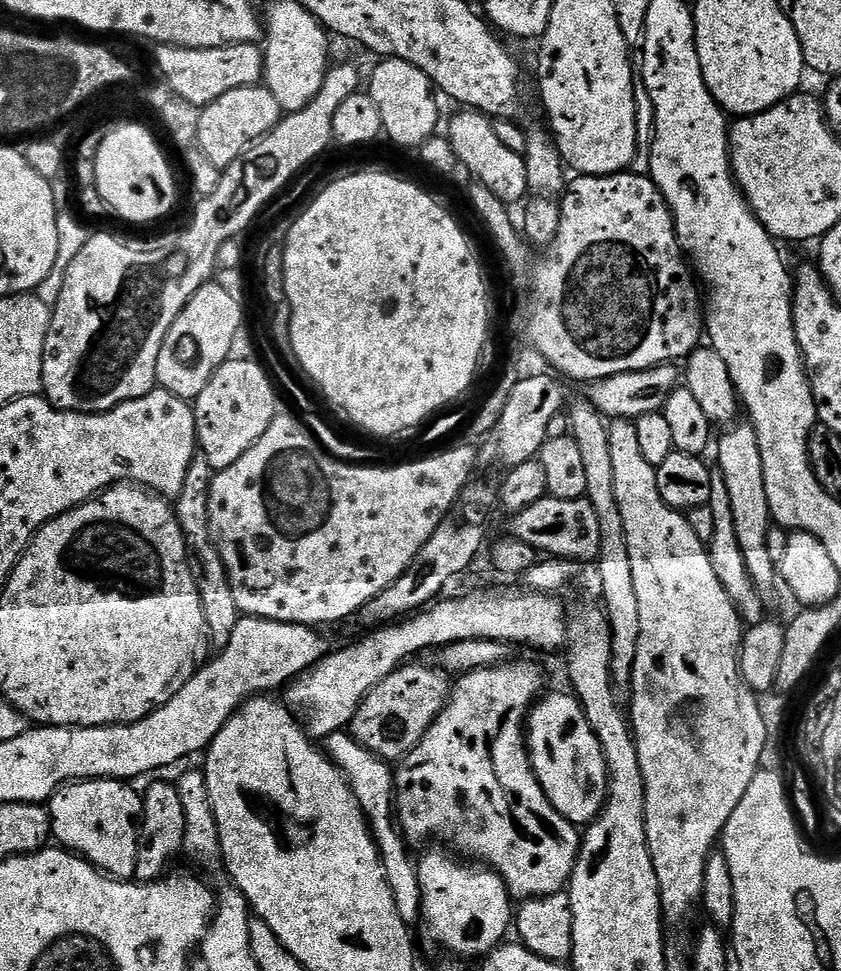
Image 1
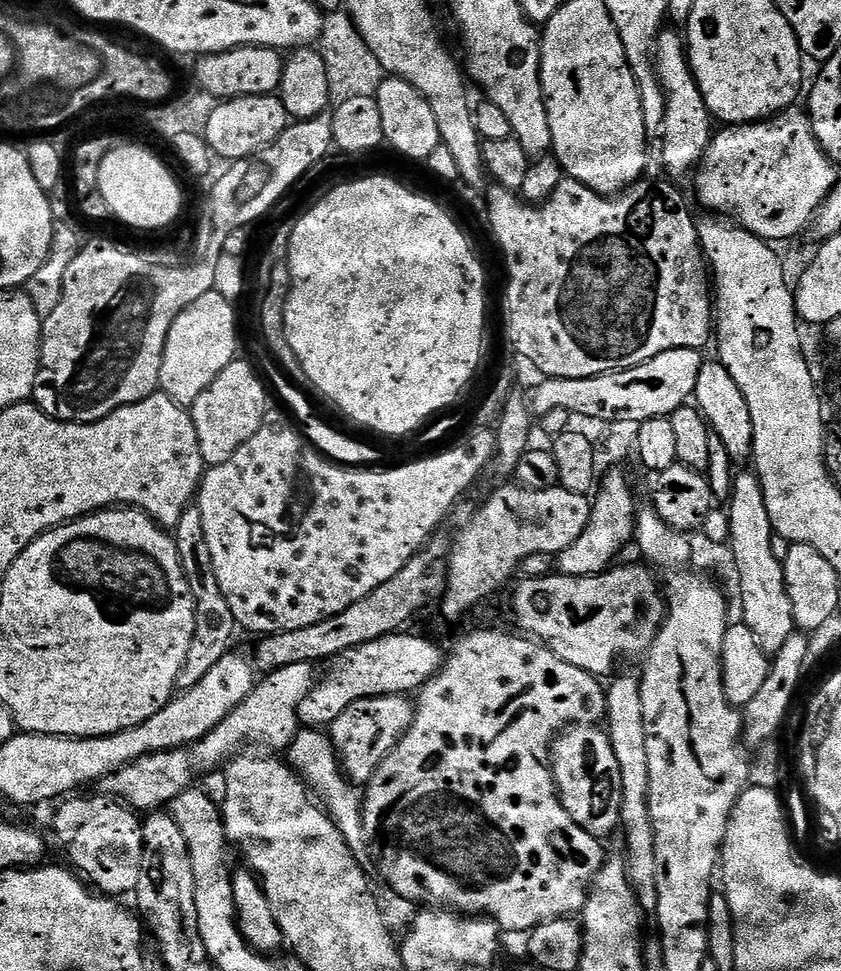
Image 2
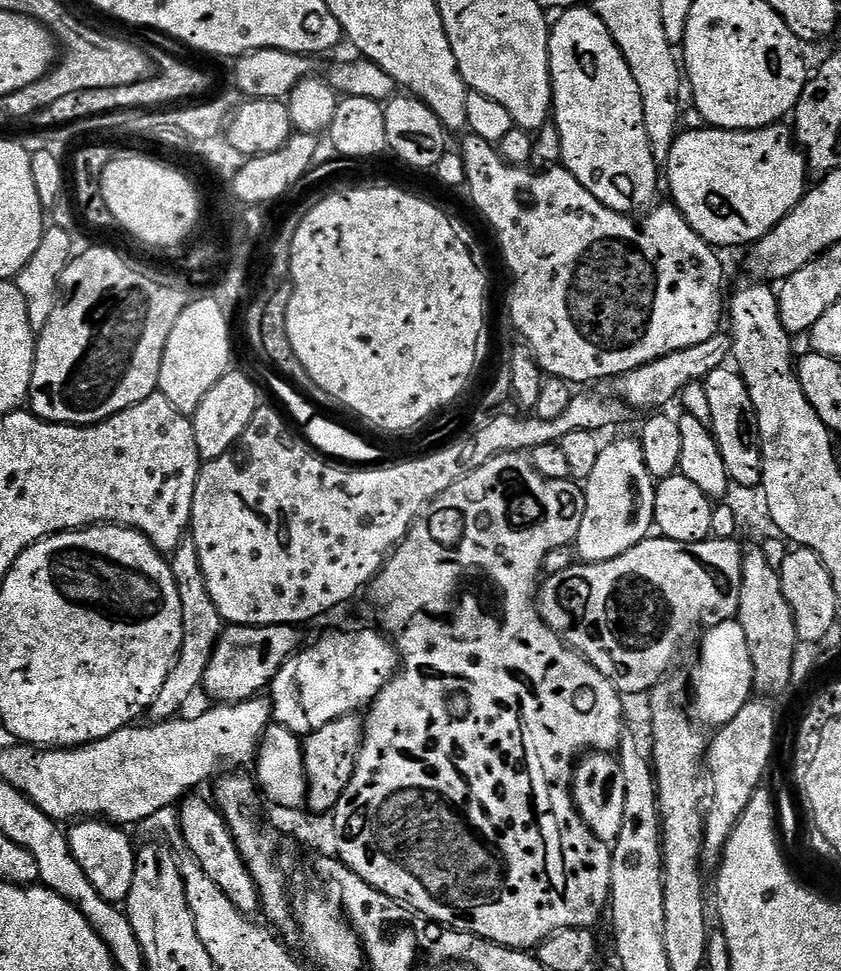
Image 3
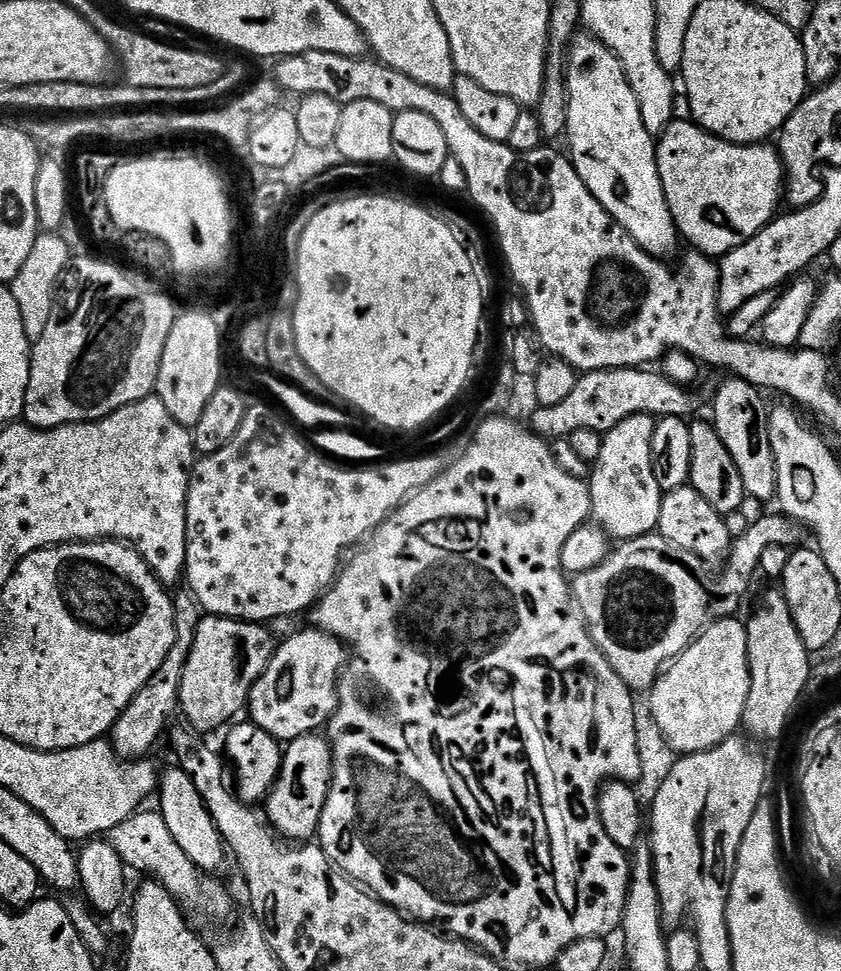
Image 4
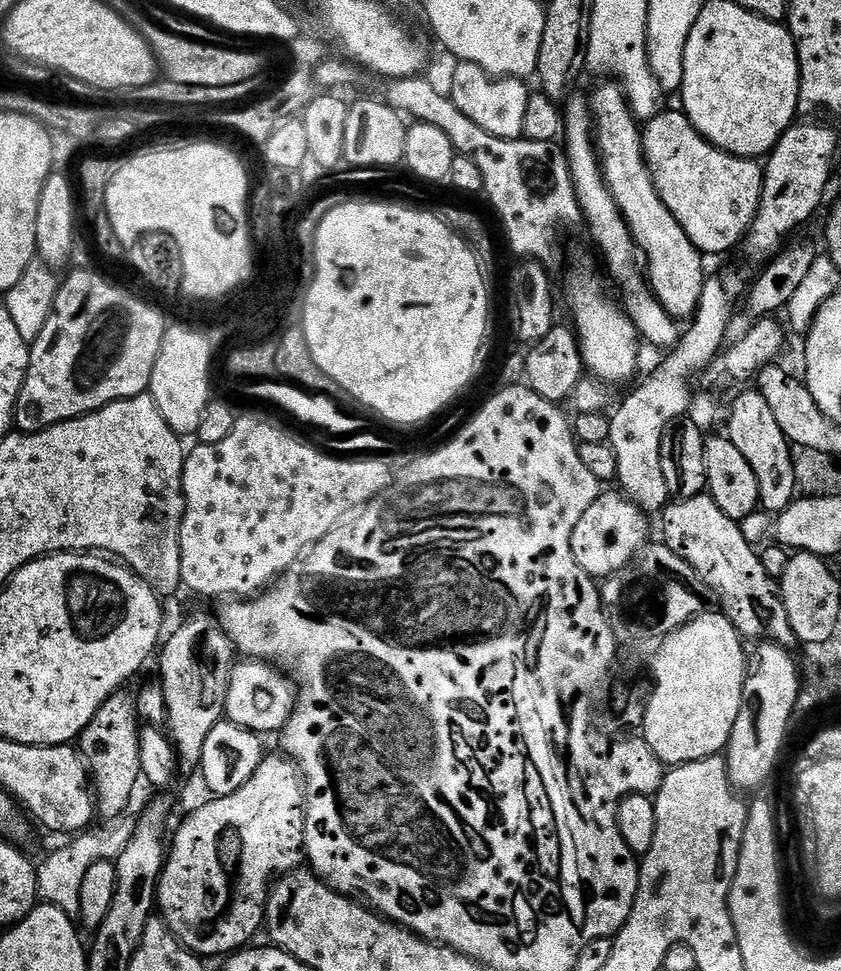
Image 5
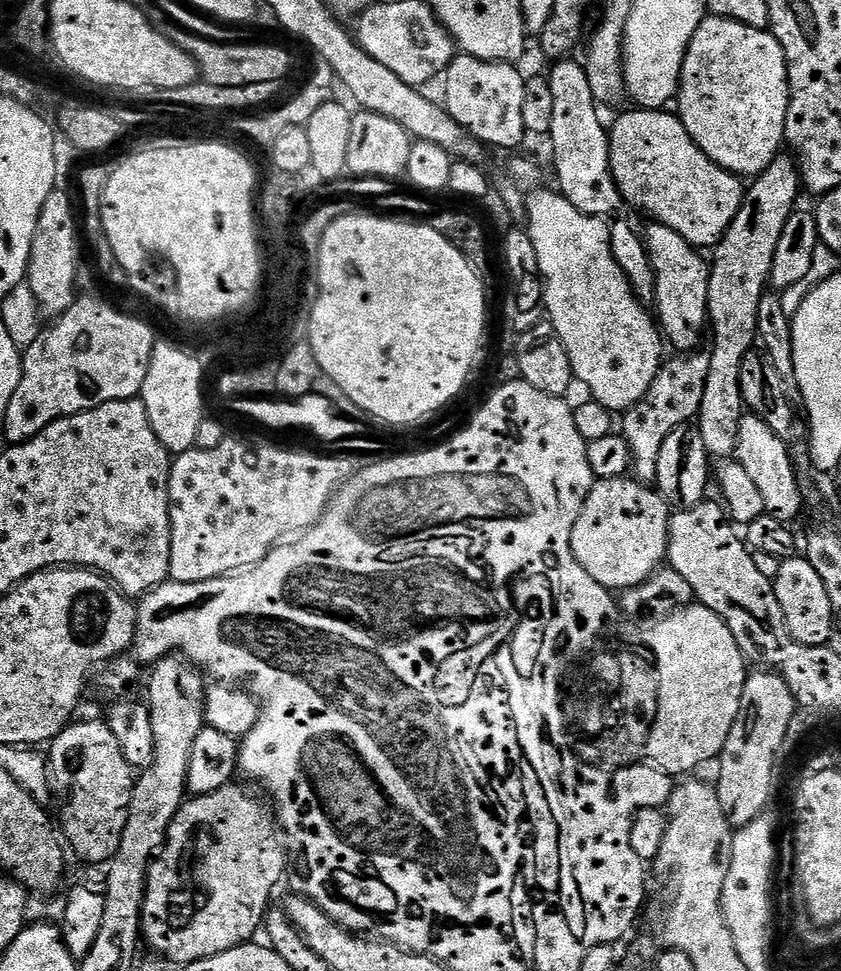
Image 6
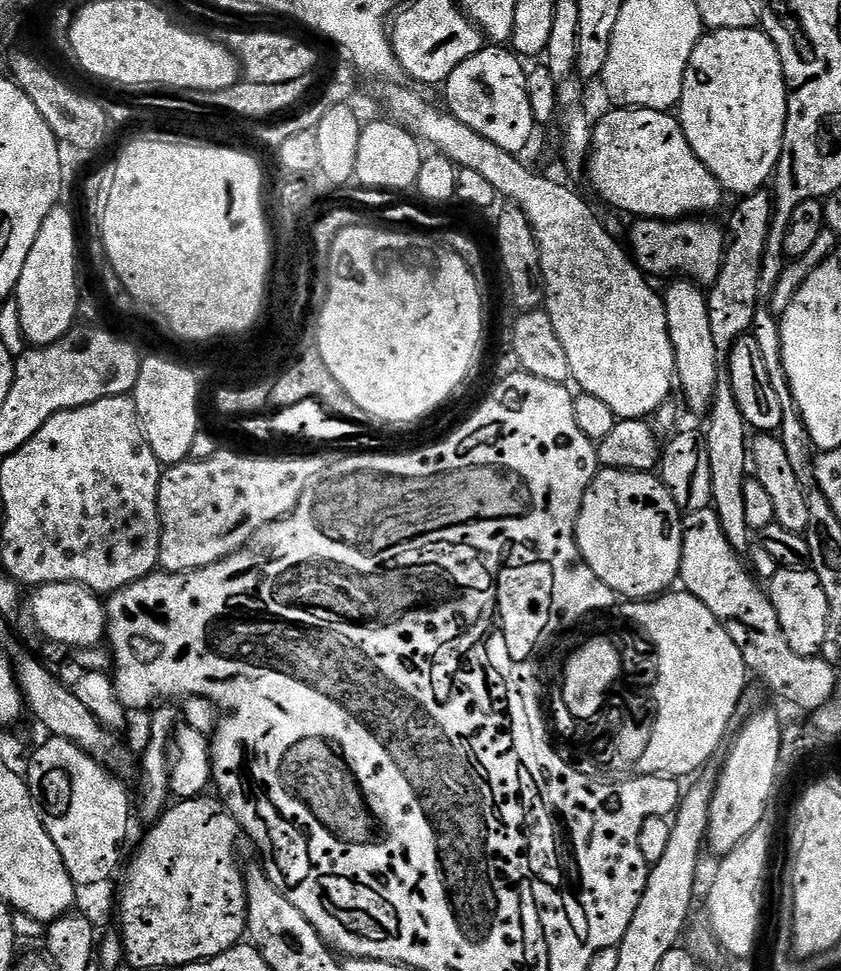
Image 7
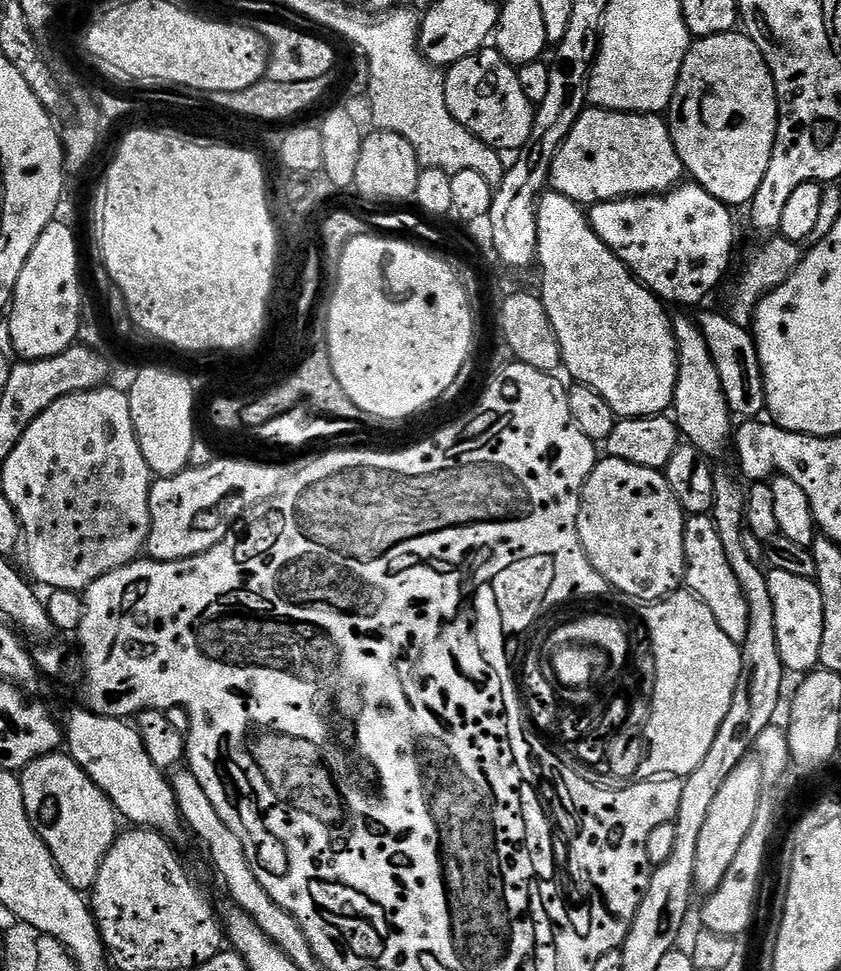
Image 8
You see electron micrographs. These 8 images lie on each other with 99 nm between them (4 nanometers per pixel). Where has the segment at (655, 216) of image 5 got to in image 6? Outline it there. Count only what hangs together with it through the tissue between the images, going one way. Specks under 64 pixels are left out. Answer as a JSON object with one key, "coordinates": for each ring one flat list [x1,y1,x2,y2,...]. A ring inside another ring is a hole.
{"coordinates":[[649,223,646,247,652,268,656,271,656,298,654,316,663,339,676,350,692,350,700,339,705,339,708,323,708,295,710,294,710,266,699,257,682,234,670,230,665,224]]}

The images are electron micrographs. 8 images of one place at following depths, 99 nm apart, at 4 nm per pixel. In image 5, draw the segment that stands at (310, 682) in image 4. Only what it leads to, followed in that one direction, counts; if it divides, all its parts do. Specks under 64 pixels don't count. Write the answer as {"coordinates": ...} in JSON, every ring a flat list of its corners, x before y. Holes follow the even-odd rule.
{"coordinates":[[240,662,233,667,224,711,227,719,257,734,279,733,296,708,298,689,281,669,267,662]]}

